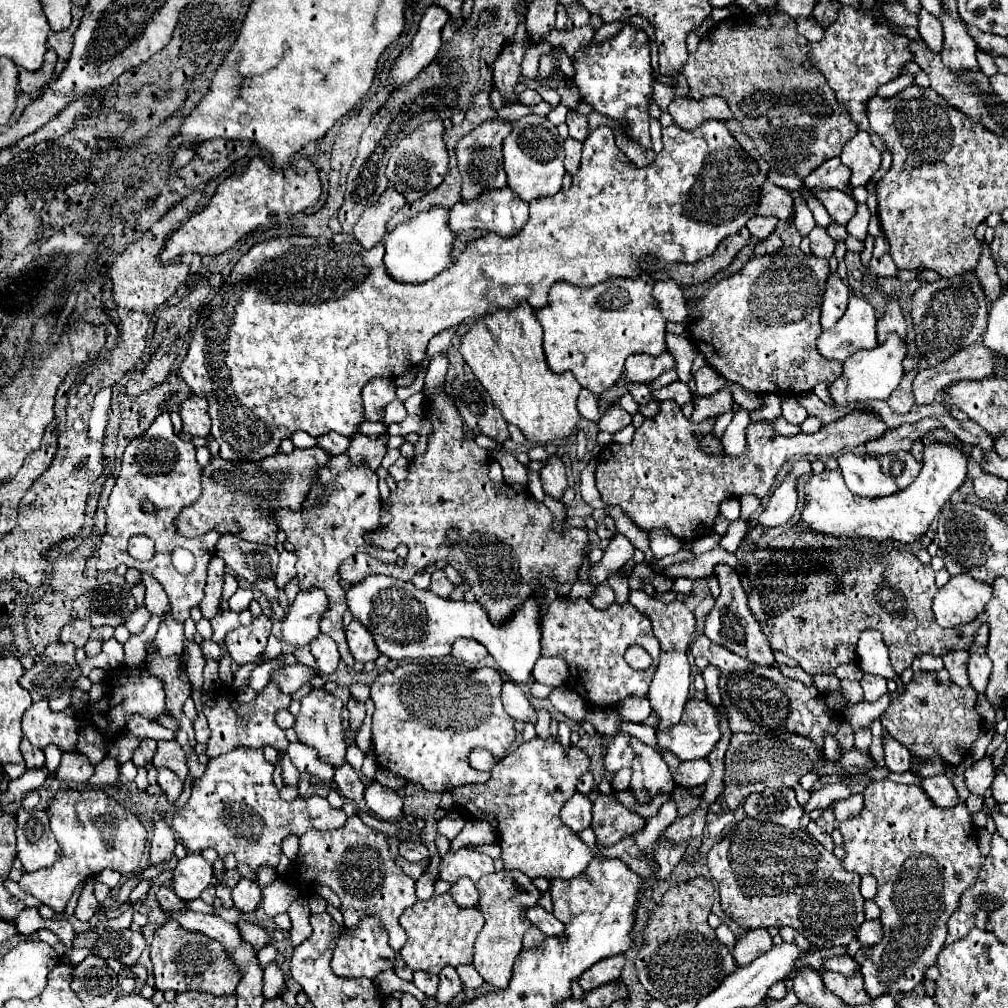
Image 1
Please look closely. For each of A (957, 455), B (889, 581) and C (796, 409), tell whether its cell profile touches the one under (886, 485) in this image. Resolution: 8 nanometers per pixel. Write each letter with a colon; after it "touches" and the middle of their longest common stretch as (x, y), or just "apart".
A: touches (858, 494)
B: apart
C: apart

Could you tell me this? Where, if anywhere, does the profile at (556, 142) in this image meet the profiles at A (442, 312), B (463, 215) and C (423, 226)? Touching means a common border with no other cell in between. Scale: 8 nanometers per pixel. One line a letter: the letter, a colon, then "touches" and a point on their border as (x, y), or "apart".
A: touches (545, 196)
B: touches (517, 194)
C: apart

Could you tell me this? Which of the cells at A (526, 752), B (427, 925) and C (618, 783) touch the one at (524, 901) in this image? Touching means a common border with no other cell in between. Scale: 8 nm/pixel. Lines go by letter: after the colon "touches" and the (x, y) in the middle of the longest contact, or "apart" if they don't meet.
A: touches (519, 870)
B: touches (478, 932)
C: apart

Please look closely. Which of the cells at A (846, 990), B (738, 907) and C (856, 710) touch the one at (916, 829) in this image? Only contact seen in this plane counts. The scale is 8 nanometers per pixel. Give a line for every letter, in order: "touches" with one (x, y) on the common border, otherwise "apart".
A: touches (864, 984)
B: touches (849, 870)
C: apart

